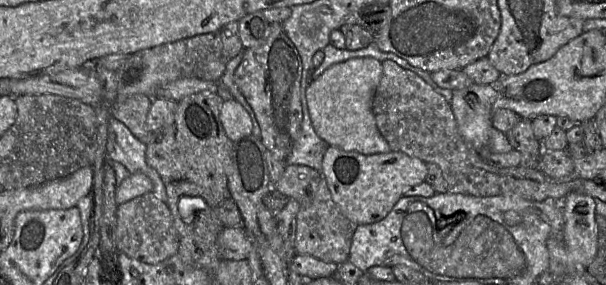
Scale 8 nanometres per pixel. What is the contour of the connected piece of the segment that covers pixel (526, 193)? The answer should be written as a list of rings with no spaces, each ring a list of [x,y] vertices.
[[[391,60],[382,62],[383,75],[374,95],[372,110],[377,128],[388,142],[391,151],[402,152],[416,157],[425,163],[439,166],[447,183],[448,193],[472,195],[476,197],[517,194],[531,201],[544,201],[547,198],[563,199],[572,192],[578,191],[585,181],[574,171],[567,176],[552,178],[540,169],[522,166],[503,168],[488,164],[461,136],[450,103],[418,74],[400,67]]]

